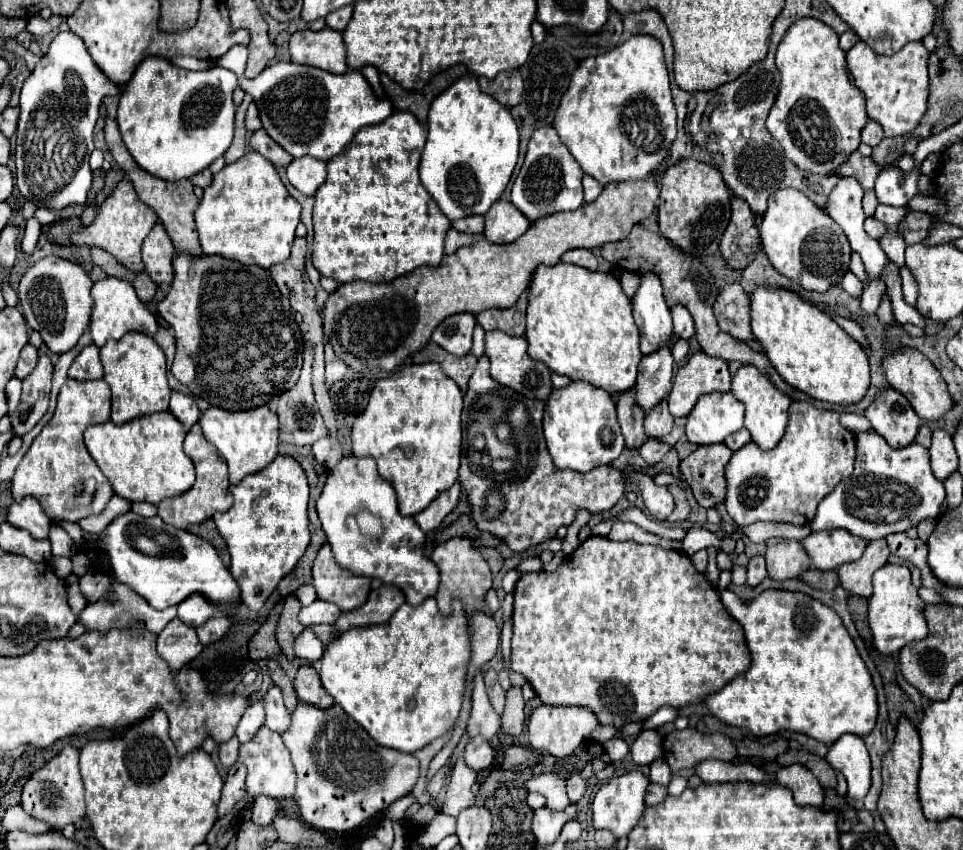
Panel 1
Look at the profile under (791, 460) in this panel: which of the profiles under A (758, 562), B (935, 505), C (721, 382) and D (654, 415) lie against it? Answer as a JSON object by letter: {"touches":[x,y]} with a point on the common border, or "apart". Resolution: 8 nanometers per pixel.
{"A":"apart","B":{"touches":[838,482]},"C":"apart","D":"apart"}

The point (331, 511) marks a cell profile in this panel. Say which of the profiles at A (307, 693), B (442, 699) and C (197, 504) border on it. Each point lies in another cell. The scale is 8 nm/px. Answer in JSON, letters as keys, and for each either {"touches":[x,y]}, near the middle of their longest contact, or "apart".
{"A":"apart","B":{"touches":[419,603]},"C":"apart"}

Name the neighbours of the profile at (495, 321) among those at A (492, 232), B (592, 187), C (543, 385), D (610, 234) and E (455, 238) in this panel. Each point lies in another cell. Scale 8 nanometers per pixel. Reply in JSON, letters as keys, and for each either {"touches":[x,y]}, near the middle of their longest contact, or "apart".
{"A":"apart","B":"apart","C":{"touches":[505,333]},"D":{"touches":[501,307]},"E":"apart"}

